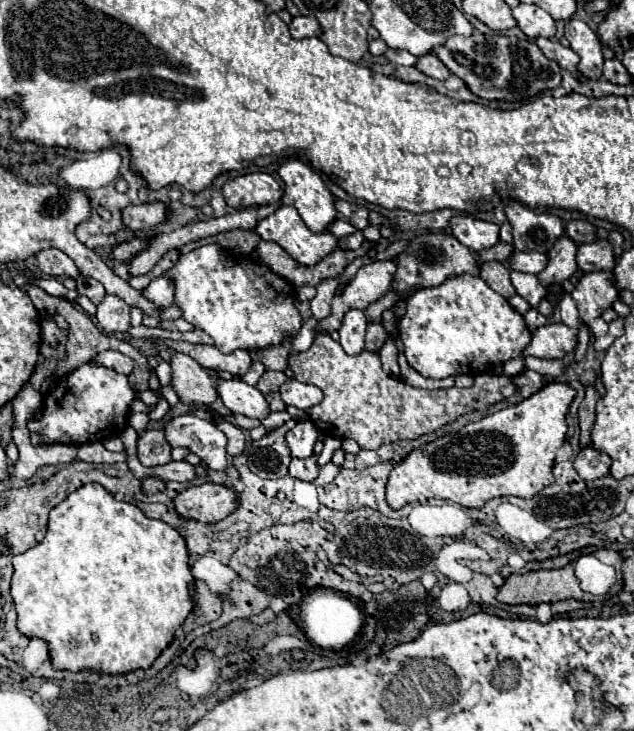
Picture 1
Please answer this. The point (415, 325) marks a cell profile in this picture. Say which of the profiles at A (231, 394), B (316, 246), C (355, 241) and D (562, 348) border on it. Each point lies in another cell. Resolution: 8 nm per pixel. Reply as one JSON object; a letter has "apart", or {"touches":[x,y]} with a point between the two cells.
{"A":"apart","B":"apart","C":"apart","D":{"touches":[527,344]}}

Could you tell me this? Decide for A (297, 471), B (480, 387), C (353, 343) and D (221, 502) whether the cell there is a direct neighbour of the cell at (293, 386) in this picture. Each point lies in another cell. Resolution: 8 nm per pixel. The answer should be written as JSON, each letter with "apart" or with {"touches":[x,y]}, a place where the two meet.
{"A":"apart","B":{"touches":[314,386]},"C":"apart","D":"apart"}

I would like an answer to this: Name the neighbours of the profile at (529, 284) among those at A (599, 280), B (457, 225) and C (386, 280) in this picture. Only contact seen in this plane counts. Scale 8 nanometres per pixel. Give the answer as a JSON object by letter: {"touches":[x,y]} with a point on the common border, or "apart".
{"A":"apart","B":"apart","C":"apart"}

